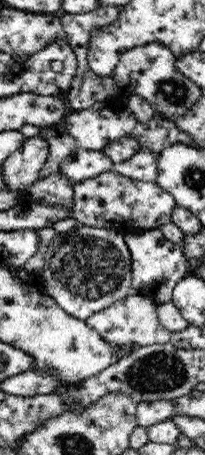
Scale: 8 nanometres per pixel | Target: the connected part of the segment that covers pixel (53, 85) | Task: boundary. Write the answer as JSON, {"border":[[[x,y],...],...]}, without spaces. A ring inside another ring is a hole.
{"border":[[[68,40],[52,43],[24,62],[24,89],[37,95],[58,95],[71,87],[77,68]]]}

